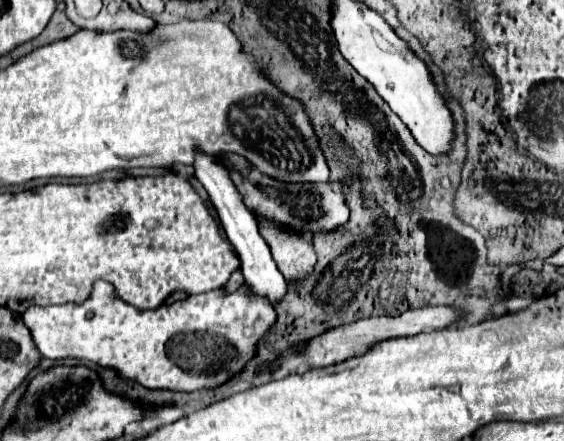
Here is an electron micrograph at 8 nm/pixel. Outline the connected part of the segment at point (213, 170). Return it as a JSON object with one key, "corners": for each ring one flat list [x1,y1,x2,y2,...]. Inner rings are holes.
{"corners":[[200,153,194,161,194,169,196,169,198,181,204,185,204,189,208,191,208,195,218,211,218,217,224,225,224,231,226,231,230,243,234,245,234,249,242,261,242,275,244,275,244,285,248,287,248,293,268,299,270,305,280,303,284,299,284,295,288,293,288,283,286,283,284,275,278,271,278,267,270,255,270,247,268,247,268,243,264,243,264,237,258,231,256,217,252,217,252,213,244,207,240,193,228,179,228,171,224,169,222,161,218,157]]}

